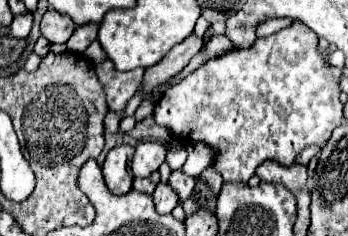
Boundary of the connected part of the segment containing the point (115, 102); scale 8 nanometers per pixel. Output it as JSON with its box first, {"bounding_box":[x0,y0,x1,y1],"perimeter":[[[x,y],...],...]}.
{"bounding_box":[95,58,145,118],"perimeter":[[[107,58],[105,62],[101,62],[101,64],[95,66],[95,72],[97,72],[99,80],[105,86],[109,110],[115,112],[115,114],[119,114],[119,118],[125,118],[125,106],[133,98],[133,94],[137,92],[137,88],[141,86],[145,68],[135,68],[135,70],[119,72],[113,66],[113,62]]]}

